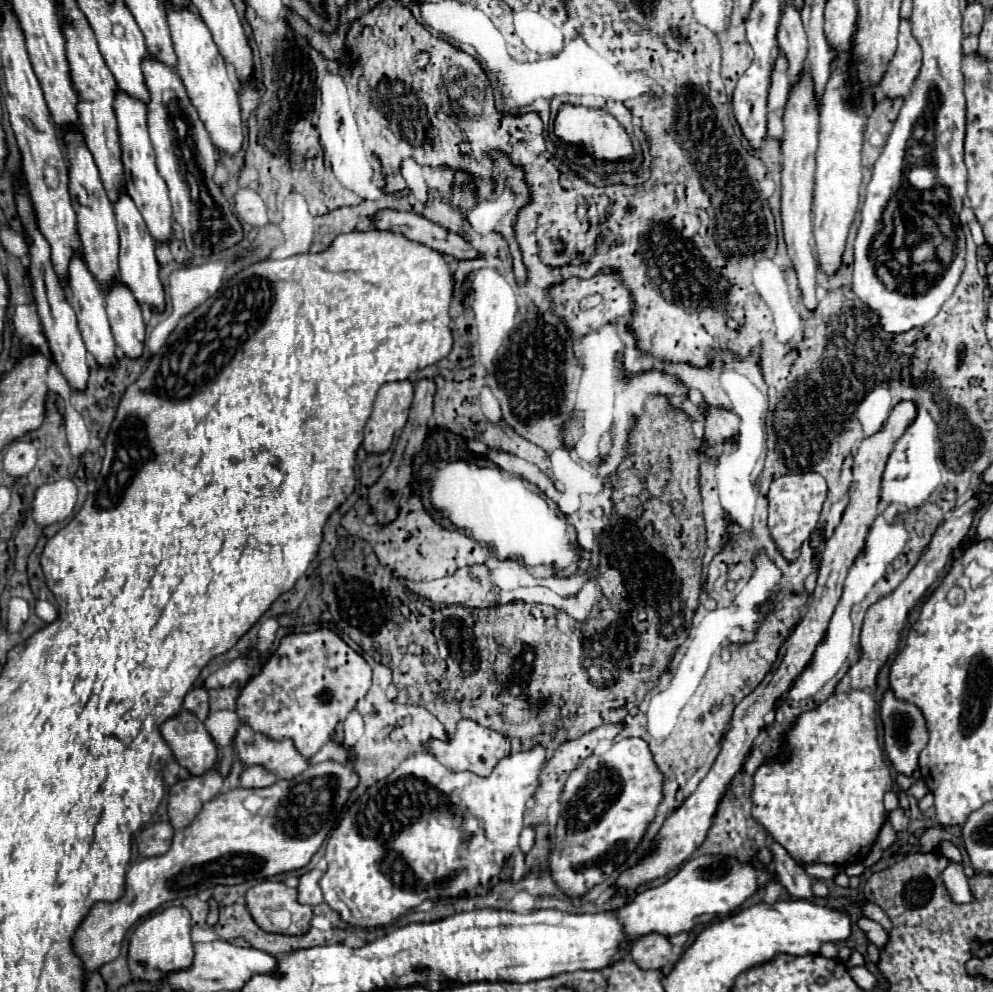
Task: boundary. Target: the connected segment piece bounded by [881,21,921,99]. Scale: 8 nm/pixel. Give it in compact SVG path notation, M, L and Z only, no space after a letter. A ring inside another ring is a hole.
M901 21L897 53L889 63L889 69L881 83L881 91L885 93L885 97L889 99L907 97L913 89L919 69L921 69L921 47L911 33L911 23Z

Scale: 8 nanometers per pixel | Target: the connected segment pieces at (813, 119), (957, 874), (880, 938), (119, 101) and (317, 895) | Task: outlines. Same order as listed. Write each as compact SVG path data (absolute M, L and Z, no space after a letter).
M803 75L799 79L799 87L789 93L787 105L785 105L785 115L783 115L785 131L781 137L781 165L783 165L783 191L781 191L781 215L783 215L783 231L785 231L785 243L787 243L787 253L795 265L797 271L797 281L799 281L799 291L801 291L801 303L809 309L815 311L817 307L817 297L815 297L815 271L817 271L817 261L813 253L813 223L811 223L811 203L813 203L813 185L815 185L815 151L817 151L817 131L819 131L819 115L815 107L815 89L811 87L811 79Z
M949 861L949 865L943 871L943 883L947 887L951 903L963 905L963 903L971 903L975 899L973 893L971 893L971 889L969 889L967 875L963 873L963 863Z
M863 917L863 919L859 919L859 921L857 921L857 925L867 933L869 941L871 941L873 945L877 945L879 949L883 949L883 947L887 945L889 935L885 933L885 929L883 929L879 923L875 923L875 921L871 921L871 919Z
M117 89L113 109L115 109L115 115L117 115L117 123L119 123L119 141L121 141L121 151L123 151L121 159L123 159L123 167L125 167L127 193L131 195L137 209L141 211L153 239L157 239L159 243L169 241L171 235L173 235L171 201L169 201L169 195L167 195L167 185L165 185L163 177L157 173L157 167L155 167L155 151L151 147L149 133L147 133L147 107L145 107L143 101L139 101L139 99L131 97L129 93Z
M313 869L299 879L299 887L297 887L299 889L299 903L307 903L307 905L323 903L323 893L319 887L321 877L323 877L323 871Z

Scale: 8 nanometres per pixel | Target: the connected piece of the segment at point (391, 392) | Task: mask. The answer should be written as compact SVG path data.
M409 379L385 383L379 389L373 413L365 425L363 447L367 453L381 453L389 449L395 429L407 423L411 403L413 403L413 383Z

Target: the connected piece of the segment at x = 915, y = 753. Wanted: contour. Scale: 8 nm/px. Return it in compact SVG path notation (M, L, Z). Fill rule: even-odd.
M887 689L883 695L883 701L881 701L881 721L883 721L883 731L885 731L883 733L885 753L891 761L891 765L895 767L897 773L911 777L913 771L917 771L917 767L919 767L919 753L925 749L925 745L929 741L927 723L925 723L921 709L913 703L897 699L895 693L891 689Z

